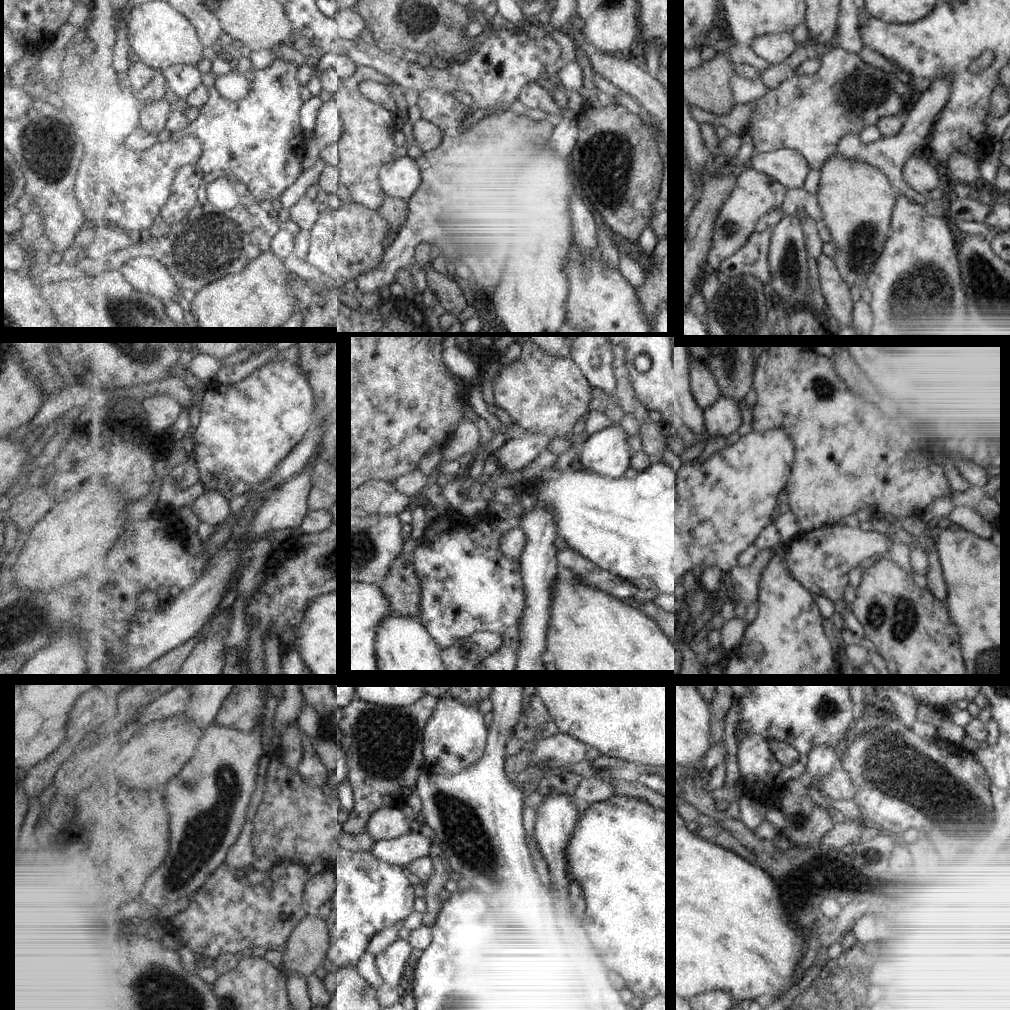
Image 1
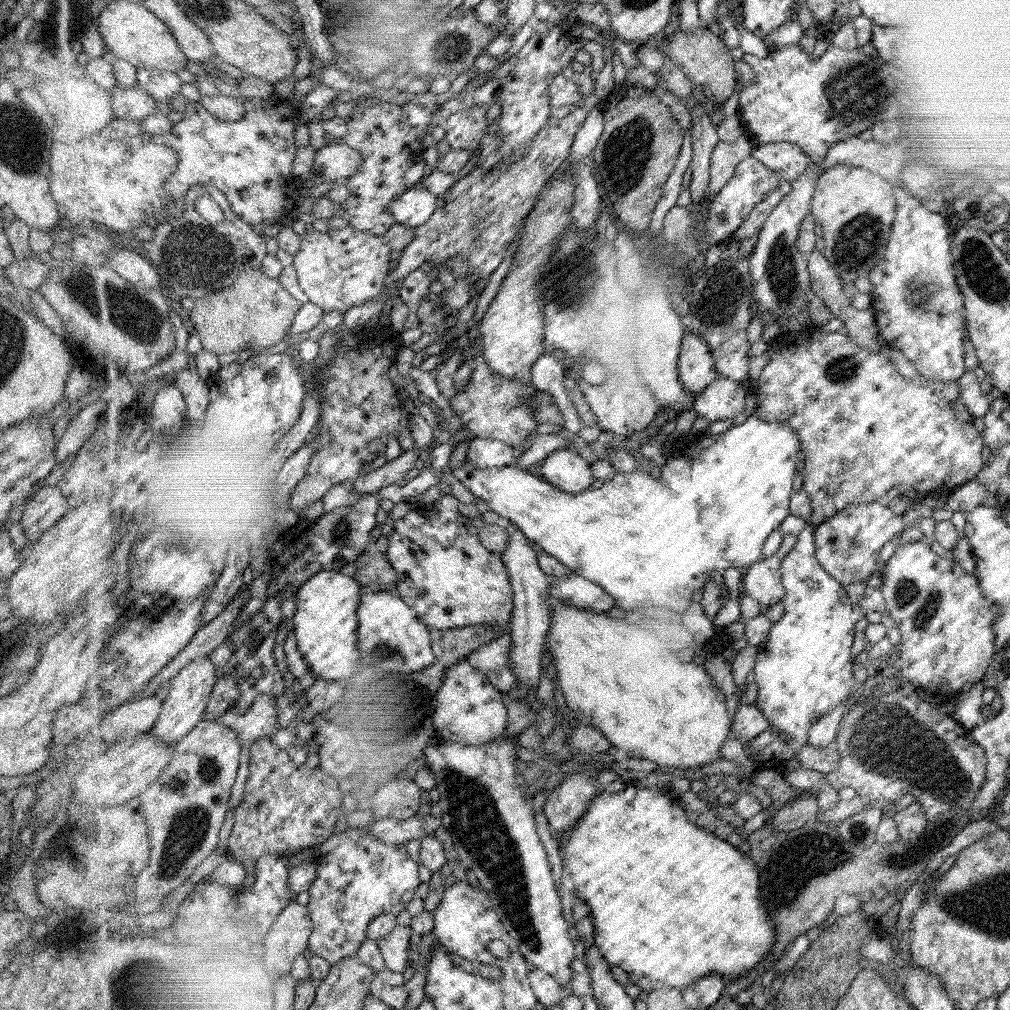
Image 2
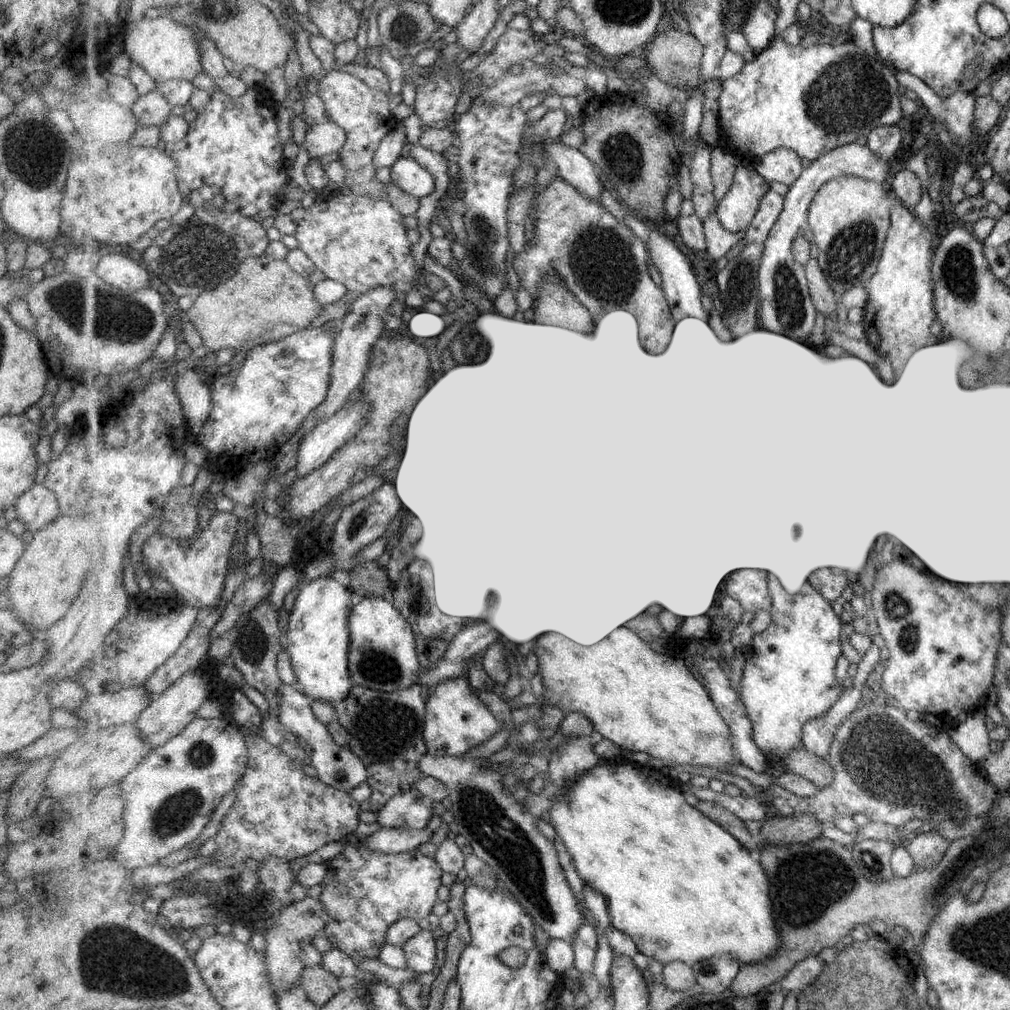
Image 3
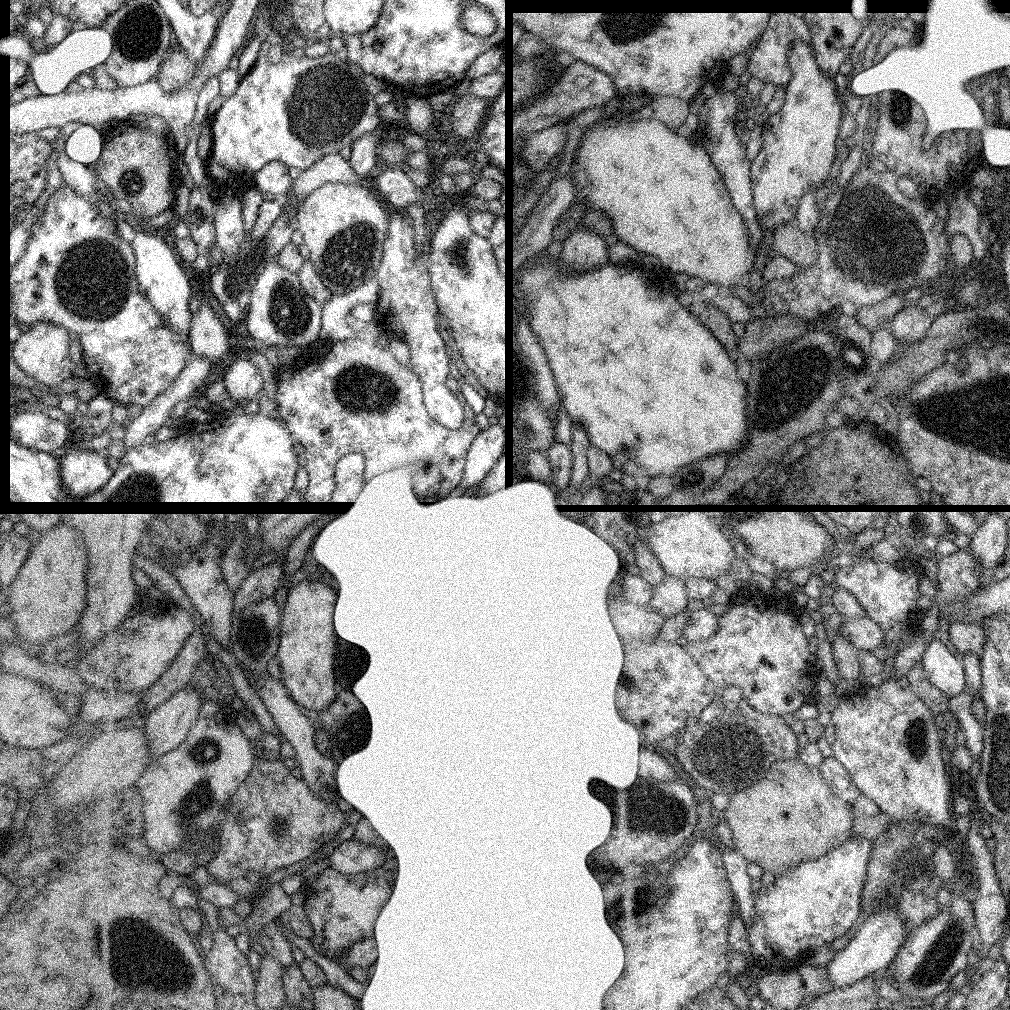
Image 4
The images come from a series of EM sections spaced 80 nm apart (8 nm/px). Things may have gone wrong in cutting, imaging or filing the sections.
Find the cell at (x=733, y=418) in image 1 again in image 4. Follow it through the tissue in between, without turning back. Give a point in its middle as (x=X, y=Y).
(x=245, y=382)

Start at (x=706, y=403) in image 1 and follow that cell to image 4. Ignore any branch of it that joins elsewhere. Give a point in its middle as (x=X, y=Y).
(x=208, y=339)

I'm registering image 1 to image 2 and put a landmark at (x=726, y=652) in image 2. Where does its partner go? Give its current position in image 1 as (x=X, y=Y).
(x=701, y=657)

